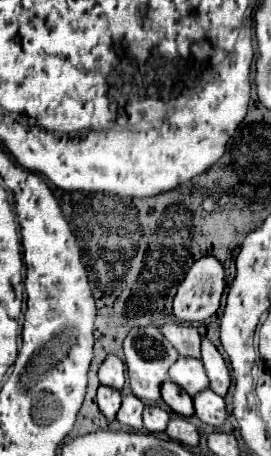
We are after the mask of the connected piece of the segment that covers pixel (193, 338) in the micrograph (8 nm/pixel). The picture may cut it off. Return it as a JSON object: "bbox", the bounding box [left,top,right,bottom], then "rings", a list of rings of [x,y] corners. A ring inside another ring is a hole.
{"bbox":[162,322,200,358],"rings":[[[168,322],[162,326],[162,334],[178,350],[178,354],[200,358],[200,332],[192,324]]]}

